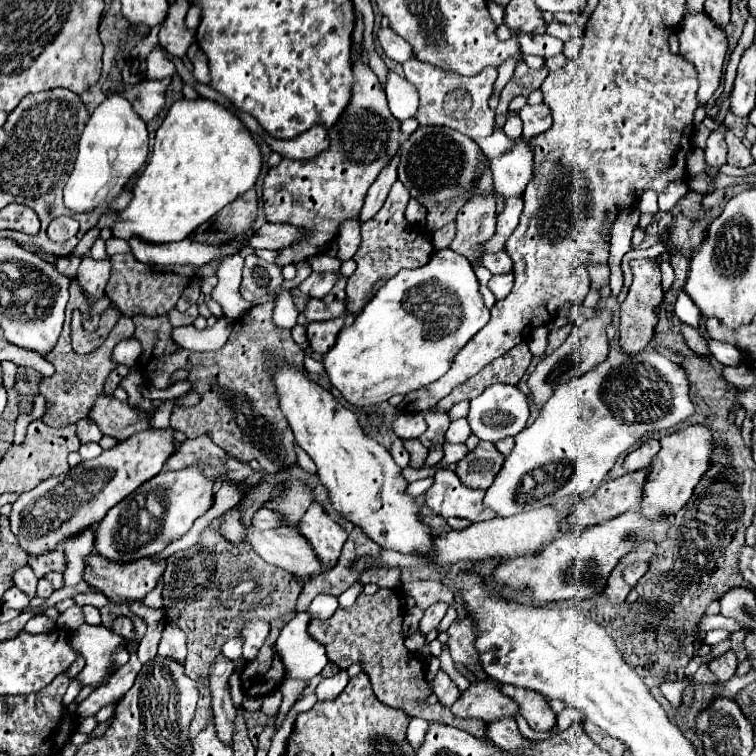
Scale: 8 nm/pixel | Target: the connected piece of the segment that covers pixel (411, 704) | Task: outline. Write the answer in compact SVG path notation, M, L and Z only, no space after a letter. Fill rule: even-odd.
M378 589L374 595L360 593L354 607L338 609L328 621L310 621L308 631L318 643L324 645L328 659L340 669L348 669L350 663L362 663L364 673L370 677L374 695L384 705L402 709L408 717L422 717L428 721L452 725L484 739L484 731L480 731L484 723L480 719L460 719L444 705L440 707L424 703L426 697L432 695L432 691L424 681L424 661L404 647L402 619L404 613L400 605L400 595L394 589Z

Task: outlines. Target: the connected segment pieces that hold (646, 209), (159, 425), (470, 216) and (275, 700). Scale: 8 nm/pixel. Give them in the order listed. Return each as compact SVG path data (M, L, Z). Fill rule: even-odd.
M652 189L645 191L640 197L638 208L641 213L655 215L659 211L657 193Z
M162 401L162 405L158 407L156 413L144 413L144 415L150 419L152 427L156 427L156 429L166 429L166 427L168 427L168 411L170 411L170 409L172 409L172 401Z
M472 197L456 215L456 237L450 249L464 255L476 267L484 255L484 245L496 231L496 201L494 197Z
M274 691L274 693L270 693L270 695L266 695L266 697L262 699L262 707L260 707L260 711L262 711L264 715L270 715L270 717L274 717L274 715L278 713L280 701L282 701L282 695L280 695L280 691Z

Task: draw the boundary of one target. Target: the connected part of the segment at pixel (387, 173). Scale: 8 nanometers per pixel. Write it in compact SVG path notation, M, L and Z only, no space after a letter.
M396 155L396 157L392 159L392 163L388 163L388 165L380 171L380 175L376 177L376 181L370 185L368 195L366 195L366 203L364 203L362 213L360 213L360 221L362 221L362 223L368 221L368 219L372 219L372 217L380 211L380 207L384 205L384 199L386 199L390 187L392 187L394 181L398 179L398 175L396 175L398 163L400 163L400 155Z

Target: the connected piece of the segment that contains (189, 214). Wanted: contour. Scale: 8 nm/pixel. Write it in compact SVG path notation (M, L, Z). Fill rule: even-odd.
M198 97L196 101L176 101L166 119L156 131L152 157L148 159L144 171L138 175L132 187L132 201L122 211L112 211L112 215L104 215L100 225L106 225L114 237L130 239L138 237L146 243L176 243L186 239L198 225L206 223L212 215L216 215L222 207L230 205L236 197L246 193L258 179L262 167L260 149L254 143L250 131L242 125L242 121L224 109L222 105Z

